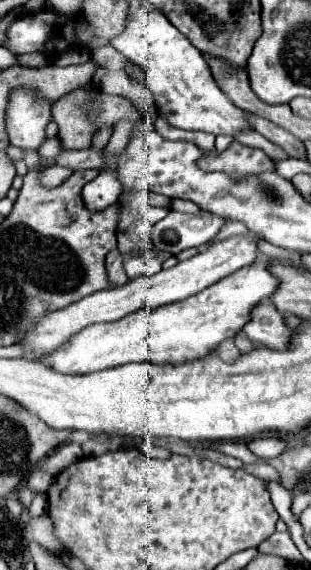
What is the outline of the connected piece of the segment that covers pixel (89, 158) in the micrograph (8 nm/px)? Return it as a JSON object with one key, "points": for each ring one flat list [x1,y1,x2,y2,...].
{"points":[[83,149,83,151,61,151,55,159,53,165,69,167,73,171,87,171,87,169,101,169,105,163,103,151,95,149]]}

